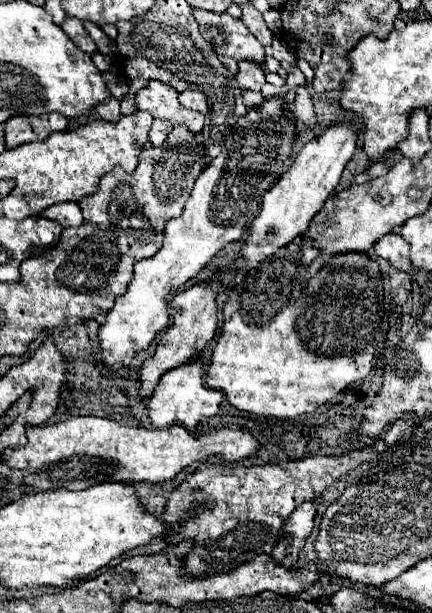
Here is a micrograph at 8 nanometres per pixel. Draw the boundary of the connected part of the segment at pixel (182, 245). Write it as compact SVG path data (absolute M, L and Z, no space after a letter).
M271 97L261 111L249 111L237 121L231 135L227 135L219 157L201 171L191 197L185 203L183 215L167 221L163 229L163 247L149 259L137 261L133 279L123 297L107 311L105 323L99 327L97 341L101 349L101 363L109 371L129 367L135 353L147 349L155 335L169 325L169 299L193 279L227 243L243 237L249 213L251 219L259 213L263 193L275 183L277 173L285 169L295 143L293 123L285 119L287 105L281 97Z

